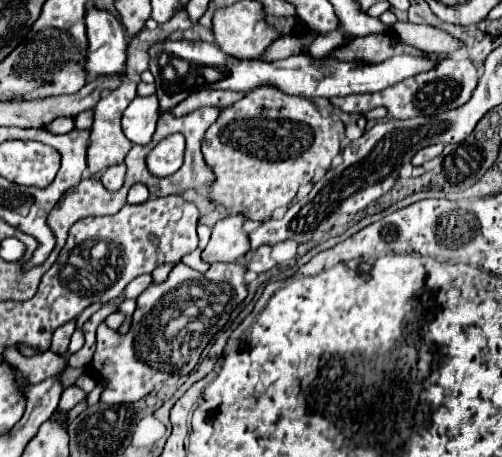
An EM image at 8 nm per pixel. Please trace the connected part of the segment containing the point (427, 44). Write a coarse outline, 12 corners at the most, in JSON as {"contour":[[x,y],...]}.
{"contour":[[411,22],[391,32],[421,52],[455,52],[463,44],[451,34]]}

